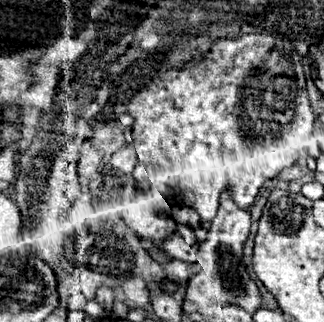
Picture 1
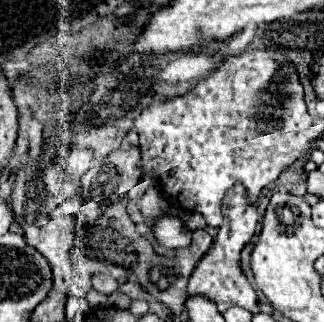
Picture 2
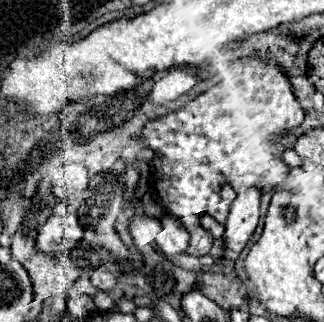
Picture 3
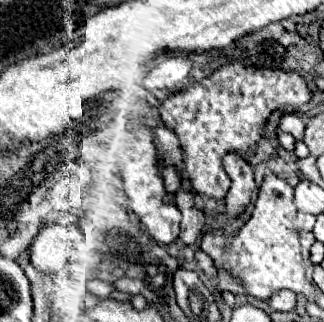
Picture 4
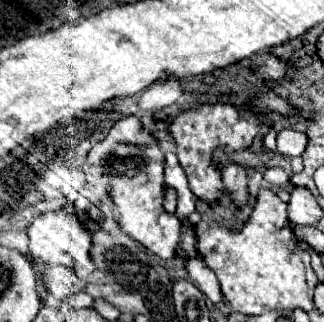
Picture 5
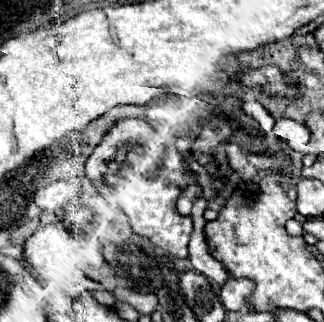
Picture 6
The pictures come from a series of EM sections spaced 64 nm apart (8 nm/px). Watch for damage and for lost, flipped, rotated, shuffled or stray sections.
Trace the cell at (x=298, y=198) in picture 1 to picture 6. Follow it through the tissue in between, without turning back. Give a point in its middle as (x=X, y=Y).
(x=251, y=238)

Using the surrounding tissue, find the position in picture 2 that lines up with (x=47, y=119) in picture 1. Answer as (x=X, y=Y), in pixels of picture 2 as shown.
(x=43, y=114)

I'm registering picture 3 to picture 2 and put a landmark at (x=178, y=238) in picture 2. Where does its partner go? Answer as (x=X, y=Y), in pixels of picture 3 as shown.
(x=180, y=241)

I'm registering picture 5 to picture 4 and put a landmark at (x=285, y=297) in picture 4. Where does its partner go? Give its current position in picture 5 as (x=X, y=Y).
(x=283, y=313)

